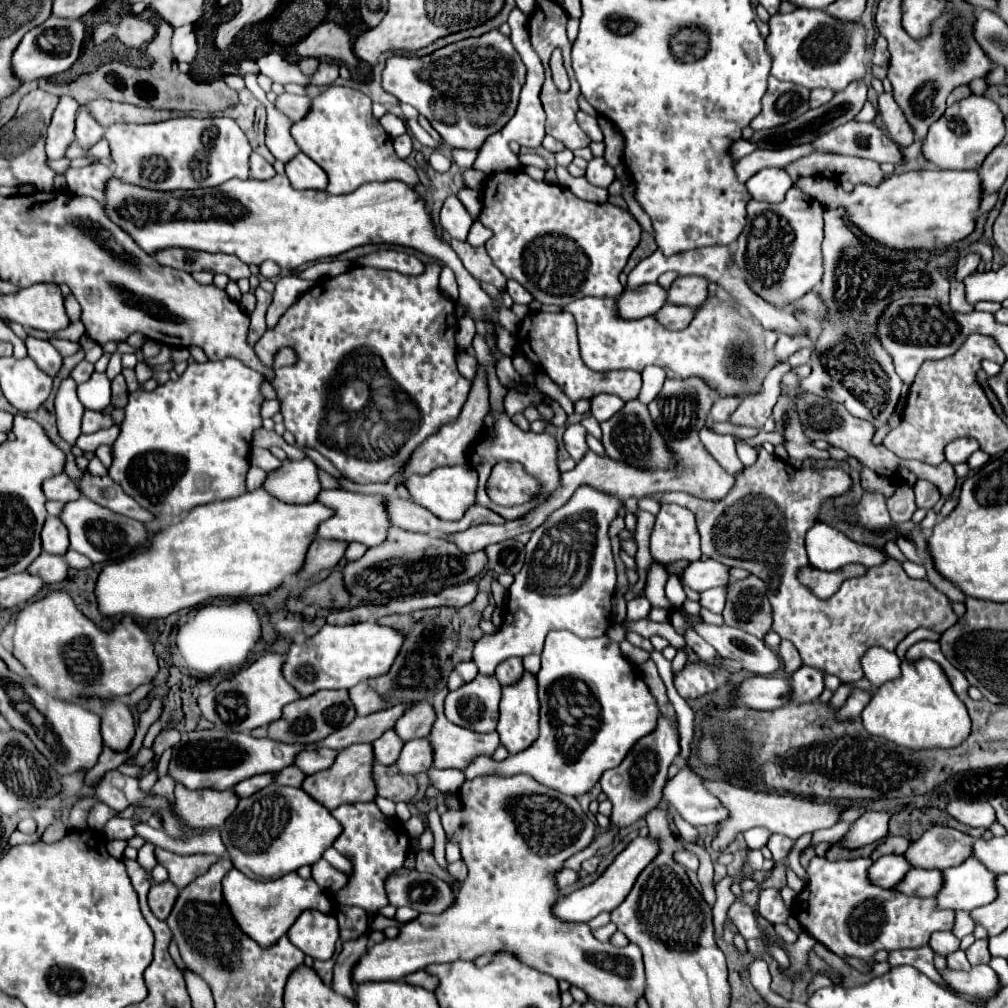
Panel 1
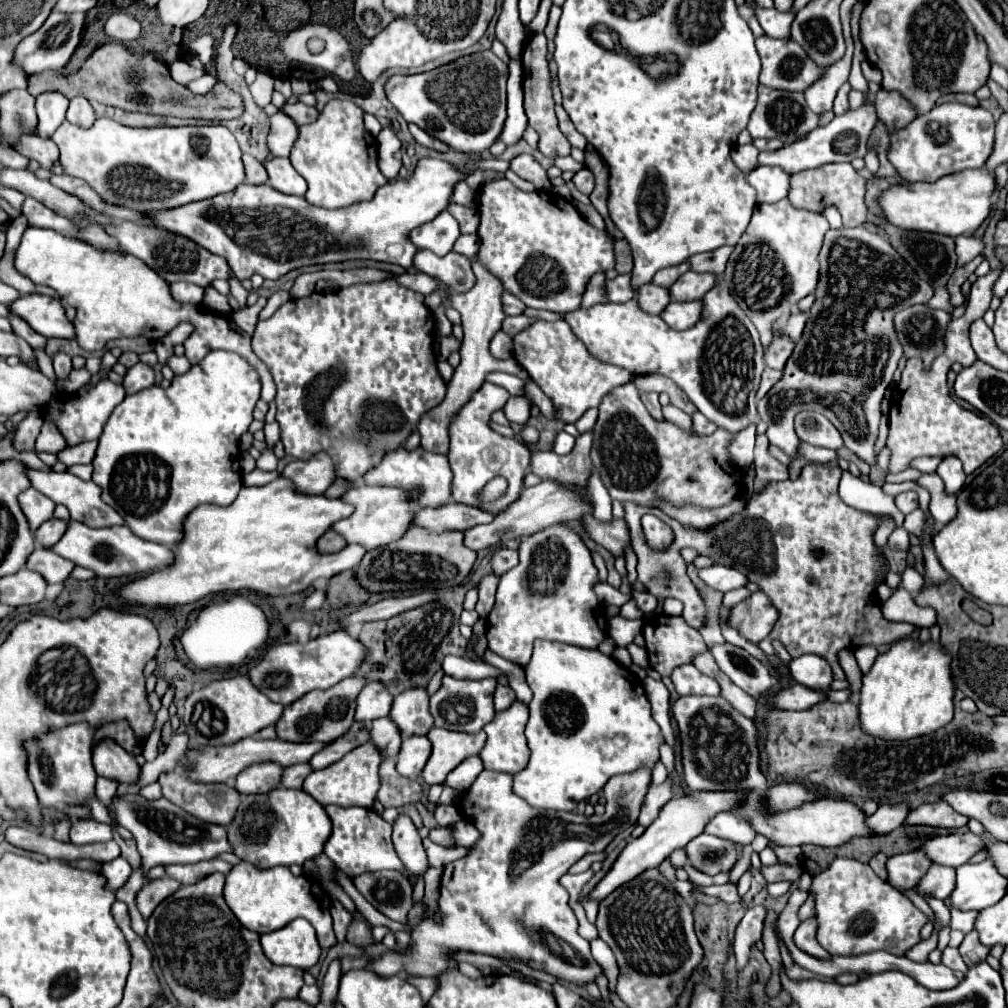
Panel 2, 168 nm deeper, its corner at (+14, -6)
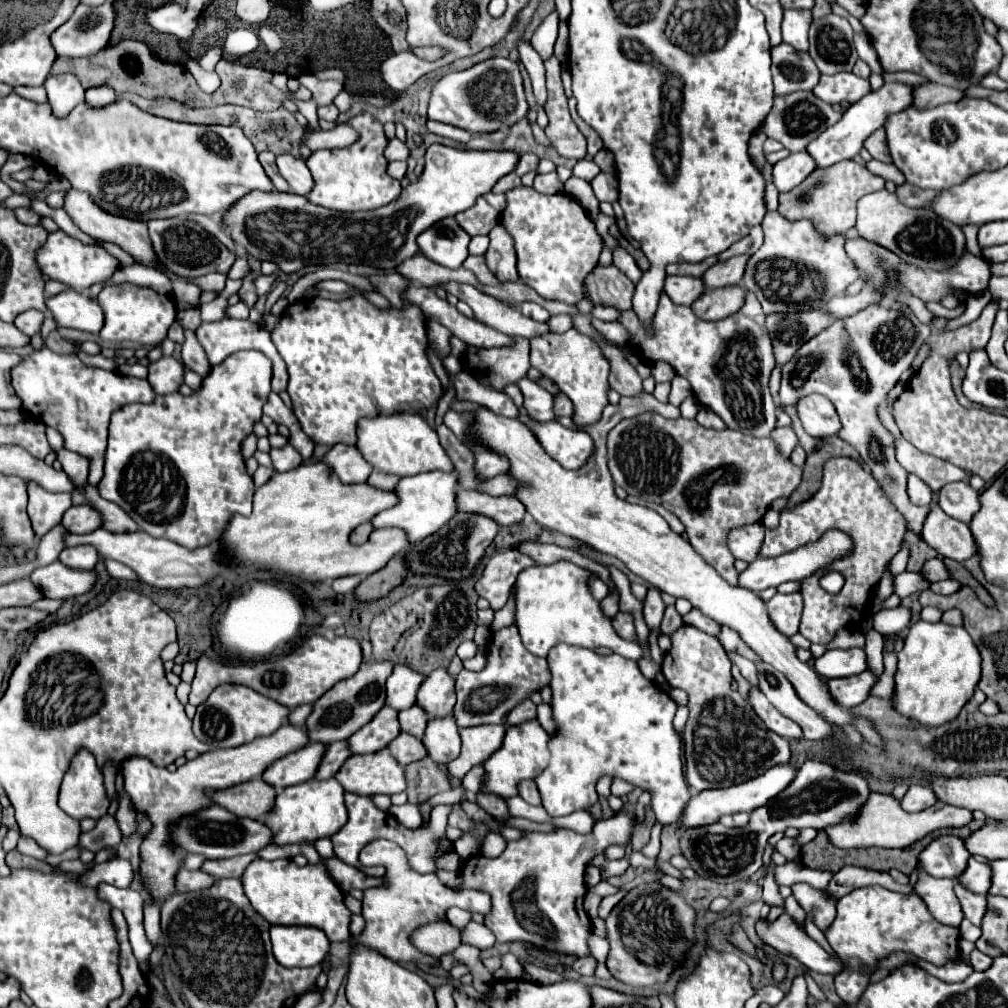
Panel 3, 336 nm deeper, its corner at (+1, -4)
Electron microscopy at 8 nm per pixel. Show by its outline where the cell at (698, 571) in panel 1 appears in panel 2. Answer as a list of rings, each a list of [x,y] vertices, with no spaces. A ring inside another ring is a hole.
[[[712,564],[708,568],[698,570],[700,580],[720,592],[726,590],[734,590],[734,588],[742,588],[748,580],[744,574],[740,574],[736,568],[728,568],[728,566],[720,566],[720,564]]]

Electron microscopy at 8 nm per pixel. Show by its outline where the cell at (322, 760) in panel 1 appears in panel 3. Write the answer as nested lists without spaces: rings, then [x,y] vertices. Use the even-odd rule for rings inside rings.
[[[385,706],[375,714],[375,718],[363,726],[363,730],[355,732],[349,738],[349,748],[353,754],[367,754],[385,748],[391,740],[395,740],[399,732],[399,718],[397,710],[391,710],[391,706]]]

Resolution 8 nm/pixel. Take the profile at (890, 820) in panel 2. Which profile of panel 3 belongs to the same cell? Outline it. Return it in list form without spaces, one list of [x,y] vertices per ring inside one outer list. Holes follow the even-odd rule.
[[[913,784],[909,788],[909,792],[905,794],[905,798],[901,800],[901,806],[907,810],[907,812],[919,812],[919,810],[925,810],[929,806],[933,806],[937,802],[935,798],[935,792],[927,786],[919,786],[919,784]]]

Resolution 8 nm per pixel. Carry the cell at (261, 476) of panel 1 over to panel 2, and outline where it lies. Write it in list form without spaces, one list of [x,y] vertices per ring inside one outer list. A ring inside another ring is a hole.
[[[254,468],[252,472],[244,474],[244,486],[262,486],[262,484],[270,484],[270,480],[276,480],[278,478],[278,472],[264,472],[264,470],[258,470]]]

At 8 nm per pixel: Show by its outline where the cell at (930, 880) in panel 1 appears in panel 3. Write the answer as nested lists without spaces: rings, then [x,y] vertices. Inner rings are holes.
[[[971,856],[967,870],[959,876],[959,882],[975,894],[987,894],[987,890],[991,888],[991,866],[989,866],[989,862],[977,862]]]

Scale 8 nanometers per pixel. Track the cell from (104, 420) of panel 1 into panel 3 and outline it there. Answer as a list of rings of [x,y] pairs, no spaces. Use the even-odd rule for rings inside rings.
[[[41,348],[23,358],[11,370],[11,386],[25,412],[39,418],[45,426],[55,428],[63,436],[63,448],[83,454],[83,458],[89,460],[91,486],[99,484],[104,475],[107,426],[111,412],[131,402],[153,402],[157,396],[147,380],[85,366],[75,352],[57,354],[49,348]]]

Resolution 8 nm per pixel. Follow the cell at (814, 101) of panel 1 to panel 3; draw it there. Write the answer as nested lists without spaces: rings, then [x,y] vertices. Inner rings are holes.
[[[839,72],[833,76],[821,76],[819,84],[813,88],[813,94],[829,104],[839,104],[843,100],[857,102],[871,92],[869,80],[855,76],[853,72]]]

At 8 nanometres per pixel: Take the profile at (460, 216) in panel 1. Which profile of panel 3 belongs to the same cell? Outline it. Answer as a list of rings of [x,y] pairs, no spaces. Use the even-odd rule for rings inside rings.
[[[443,218],[443,222],[435,222],[435,226],[427,228],[423,234],[419,234],[417,246],[419,246],[419,252],[425,258],[429,258],[431,262],[437,262],[445,268],[459,268],[463,264],[463,260],[469,256],[469,252],[467,252],[469,240],[471,240],[471,236],[463,228],[459,228],[455,218]]]

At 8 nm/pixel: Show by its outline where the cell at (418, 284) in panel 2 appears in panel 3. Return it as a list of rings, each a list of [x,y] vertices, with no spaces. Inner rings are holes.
[[[449,282],[443,284],[443,288],[451,294],[455,294],[459,300],[467,302],[473,308],[473,314],[479,322],[507,334],[507,336],[519,336],[519,338],[535,338],[539,334],[549,334],[547,324],[539,324],[527,316],[523,316],[517,308],[511,308],[509,304],[479,292],[475,286],[469,284],[457,284]]]

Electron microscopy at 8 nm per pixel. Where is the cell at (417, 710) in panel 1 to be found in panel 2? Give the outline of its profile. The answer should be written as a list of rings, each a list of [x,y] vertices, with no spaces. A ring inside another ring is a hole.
[[[412,688],[408,692],[398,694],[392,702],[390,718],[394,720],[394,724],[398,724],[402,738],[426,734],[434,724],[432,714],[428,710],[426,688]]]

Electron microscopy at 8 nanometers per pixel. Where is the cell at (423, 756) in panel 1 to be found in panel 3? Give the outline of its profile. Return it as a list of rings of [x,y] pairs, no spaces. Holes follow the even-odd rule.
[[[455,716],[429,720],[423,744],[437,764],[449,764],[451,760],[455,760],[461,752],[461,738]]]

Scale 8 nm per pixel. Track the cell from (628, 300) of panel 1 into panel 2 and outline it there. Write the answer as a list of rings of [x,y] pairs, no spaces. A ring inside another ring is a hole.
[[[644,284],[642,290],[638,292],[636,300],[638,300],[638,306],[642,308],[642,312],[660,314],[666,308],[666,304],[670,302],[670,292],[656,284]]]

